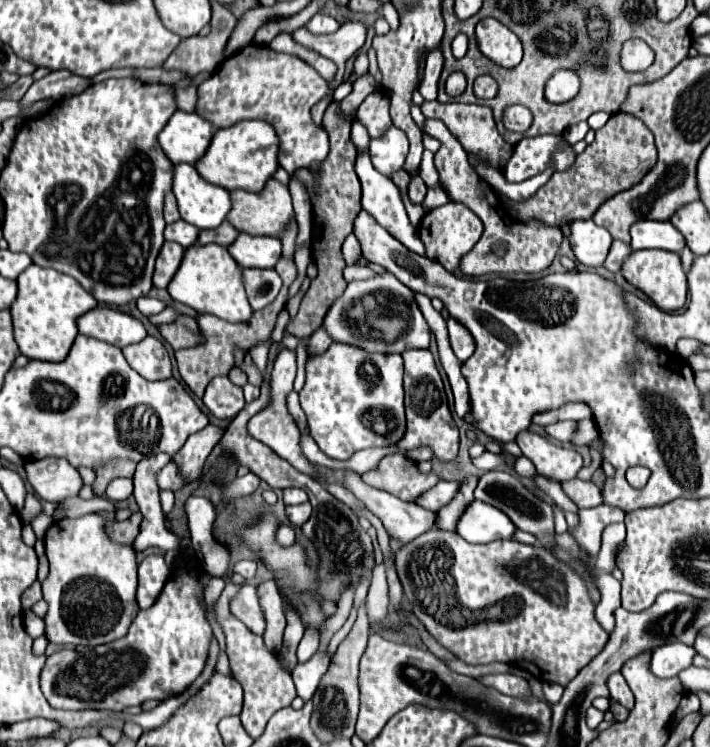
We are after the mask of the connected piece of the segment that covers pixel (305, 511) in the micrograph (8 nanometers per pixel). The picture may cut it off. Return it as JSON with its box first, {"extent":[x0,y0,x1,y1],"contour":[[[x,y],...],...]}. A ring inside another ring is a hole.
{"extent":[285,503,311,527],"contour":[[[301,503],[301,505],[293,505],[293,507],[285,507],[285,513],[287,513],[289,521],[295,527],[301,527],[311,515],[311,505],[309,503]]]}

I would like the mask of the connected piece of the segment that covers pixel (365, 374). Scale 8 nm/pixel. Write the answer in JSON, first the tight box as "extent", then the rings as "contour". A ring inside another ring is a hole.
{"extent":[299,343,405,459],"contour":[[[331,343],[321,355],[307,359],[307,381],[299,393],[301,409],[307,415],[309,433],[319,449],[331,459],[349,459],[355,451],[369,447],[387,447],[399,443],[405,435],[403,405],[403,359],[399,353],[369,353],[357,345]]]}

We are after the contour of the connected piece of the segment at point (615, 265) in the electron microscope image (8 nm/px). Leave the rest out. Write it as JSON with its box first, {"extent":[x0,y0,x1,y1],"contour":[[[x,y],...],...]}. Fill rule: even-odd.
{"extent":[605,241,631,273],"contour":[[[613,241],[611,253],[609,253],[609,257],[607,257],[605,267],[607,267],[609,271],[613,271],[613,273],[619,273],[619,271],[621,271],[621,265],[623,265],[623,261],[627,259],[629,253],[631,253],[631,247],[629,247],[627,243],[623,243],[623,241]]]}

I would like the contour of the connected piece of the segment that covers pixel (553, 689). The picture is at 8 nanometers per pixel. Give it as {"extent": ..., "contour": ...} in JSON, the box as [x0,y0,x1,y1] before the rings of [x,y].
{"extent":[541,681,563,705],"contour":[[[545,681],[541,687],[543,687],[543,695],[545,695],[547,703],[551,703],[551,705],[555,705],[559,701],[559,697],[563,695],[563,687],[557,685],[557,683],[547,683]]]}

